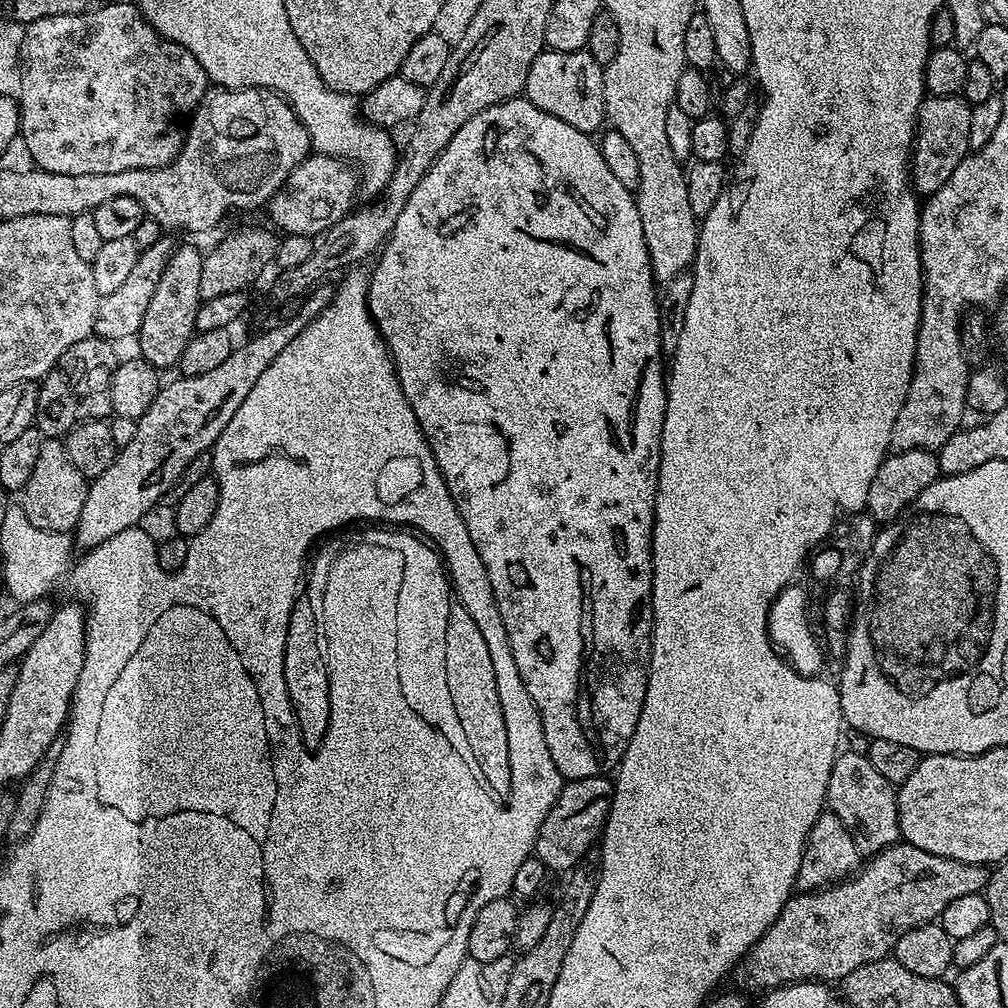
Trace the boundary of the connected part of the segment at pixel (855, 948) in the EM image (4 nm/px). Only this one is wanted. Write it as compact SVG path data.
M889 844L881 852L865 859L859 871L847 880L829 884L815 892L793 894L786 906L782 906L782 914L773 922L770 930L766 930L762 939L736 965L734 980L736 976L741 989L764 988L763 990L812 981L843 981L845 976L858 970L858 966L885 959L895 949L898 938L906 934L906 930L939 921L942 910L946 910L950 902L965 894L983 893L988 887L989 875L989 869L983 864L967 864L954 858L942 858L926 850L918 850L918 846L913 844Z

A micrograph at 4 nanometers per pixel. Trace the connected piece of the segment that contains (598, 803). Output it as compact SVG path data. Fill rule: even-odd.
M604 776L567 781L539 828L534 854L551 873L571 871L599 841L611 804L613 783Z

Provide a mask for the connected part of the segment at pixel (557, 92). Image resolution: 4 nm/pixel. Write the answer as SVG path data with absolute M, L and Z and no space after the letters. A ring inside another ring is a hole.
M542 50L534 58L530 70L526 74L523 95L538 110L546 114L554 114L554 118L562 118L566 126L574 126L574 130L595 133L595 128L605 123L604 114L604 70L589 52L581 50L578 52L554 52L551 50Z

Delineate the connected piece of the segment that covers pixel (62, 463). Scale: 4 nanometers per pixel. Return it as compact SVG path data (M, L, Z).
M48 438L38 450L38 462L30 474L30 482L26 482L22 493L22 507L26 518L34 526L47 532L71 533L76 527L78 514L82 512L82 502L86 502L89 481L70 462L70 454L66 454L63 439Z

